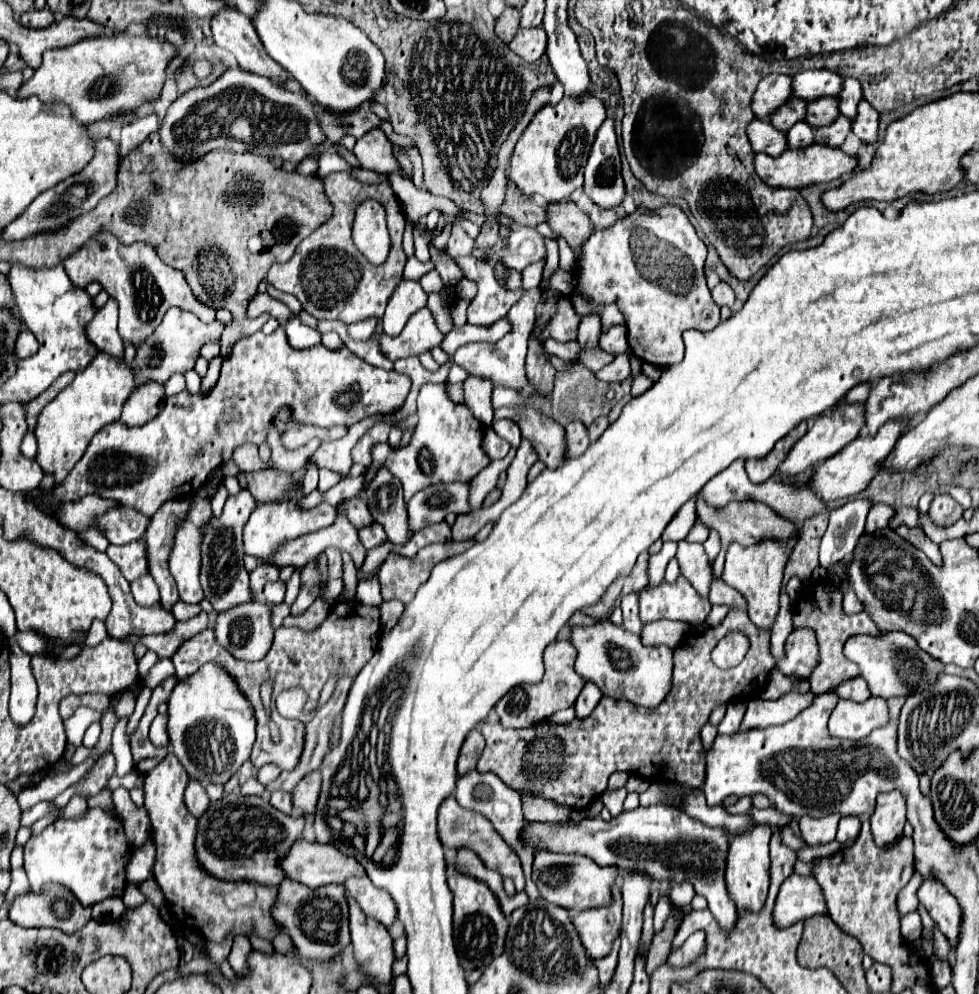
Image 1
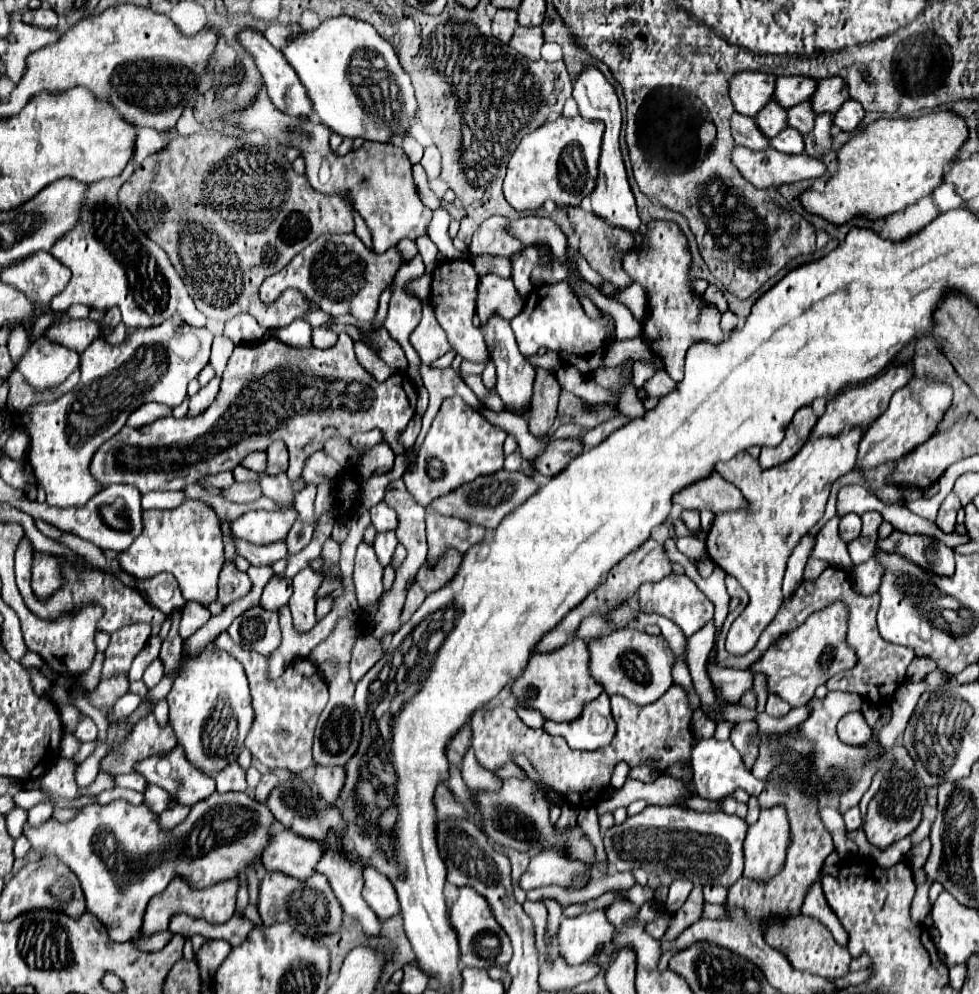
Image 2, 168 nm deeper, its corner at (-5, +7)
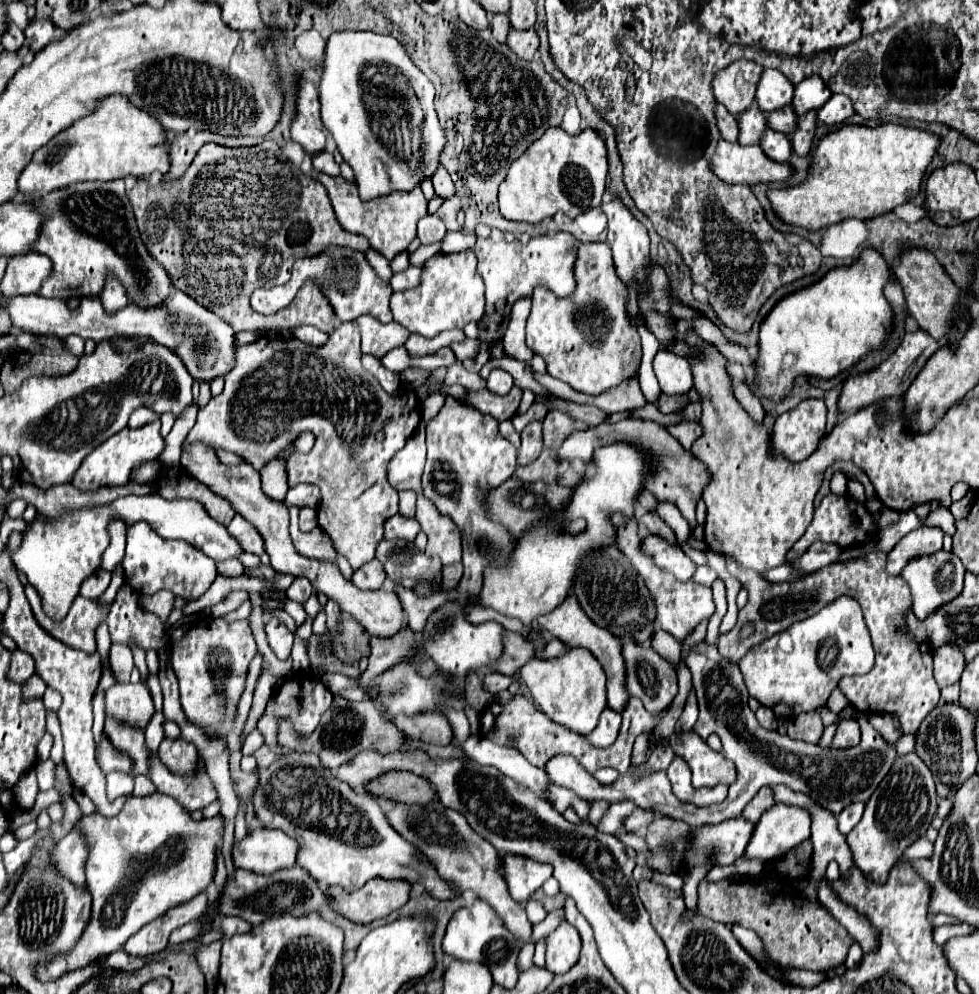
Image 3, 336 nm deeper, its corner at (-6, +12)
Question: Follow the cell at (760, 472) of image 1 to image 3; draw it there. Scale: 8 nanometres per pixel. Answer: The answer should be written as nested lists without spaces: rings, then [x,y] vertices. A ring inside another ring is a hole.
[[[804,400],[796,408],[792,408],[786,414],[776,418],[774,434],[772,434],[772,450],[776,454],[784,454],[790,462],[802,462],[818,448],[824,434],[826,434],[826,406],[824,406],[824,402],[822,400]]]

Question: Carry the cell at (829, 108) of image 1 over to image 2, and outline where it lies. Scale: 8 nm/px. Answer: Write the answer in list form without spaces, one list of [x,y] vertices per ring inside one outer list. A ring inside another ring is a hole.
[[[805,101],[805,103],[799,103],[795,107],[789,109],[789,125],[799,129],[803,135],[807,135],[809,131],[813,131],[813,125],[815,125],[815,111],[813,111],[813,105],[811,101]]]

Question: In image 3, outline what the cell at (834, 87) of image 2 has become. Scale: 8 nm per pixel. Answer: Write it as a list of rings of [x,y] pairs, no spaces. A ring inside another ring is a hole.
[[[810,76],[802,80],[798,86],[794,86],[790,106],[794,108],[796,114],[806,114],[808,110],[816,110],[818,106],[822,106],[830,96],[832,92],[826,88],[826,84],[816,76]]]

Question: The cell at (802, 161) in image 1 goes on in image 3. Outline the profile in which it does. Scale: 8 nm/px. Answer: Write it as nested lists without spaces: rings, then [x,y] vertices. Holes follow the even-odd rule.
[[[718,140],[710,160],[710,172],[728,184],[758,184],[782,182],[790,178],[790,164],[770,162],[758,146],[738,146],[736,142]]]

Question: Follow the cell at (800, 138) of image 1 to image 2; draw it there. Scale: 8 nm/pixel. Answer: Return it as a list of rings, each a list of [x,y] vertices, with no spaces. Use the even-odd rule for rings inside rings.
[[[787,127],[785,131],[781,131],[781,135],[773,137],[773,149],[781,153],[803,153],[805,151],[803,135],[797,129]]]

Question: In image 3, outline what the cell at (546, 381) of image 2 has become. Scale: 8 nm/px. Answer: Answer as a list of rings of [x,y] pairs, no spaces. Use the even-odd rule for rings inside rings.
[[[532,422],[522,430],[522,444],[518,450],[518,466],[534,462],[542,452],[542,422]]]

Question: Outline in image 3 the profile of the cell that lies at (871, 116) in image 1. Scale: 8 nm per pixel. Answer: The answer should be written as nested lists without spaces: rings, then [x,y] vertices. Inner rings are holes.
[[[832,94],[830,100],[824,106],[820,106],[816,112],[818,112],[820,122],[834,126],[834,124],[842,124],[846,118],[850,118],[854,114],[854,108],[852,108],[852,102],[848,100],[848,96]]]

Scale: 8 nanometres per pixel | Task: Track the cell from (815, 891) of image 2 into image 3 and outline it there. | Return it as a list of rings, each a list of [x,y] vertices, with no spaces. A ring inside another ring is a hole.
[[[854,942],[854,944],[850,946],[850,952],[848,952],[848,958],[846,958],[844,966],[846,966],[848,970],[852,970],[852,968],[856,968],[856,966],[860,964],[860,960],[862,960],[862,948]]]

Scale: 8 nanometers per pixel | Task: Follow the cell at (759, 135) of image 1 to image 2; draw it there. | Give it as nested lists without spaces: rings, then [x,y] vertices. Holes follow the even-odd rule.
[[[735,113],[731,119],[731,127],[733,127],[733,139],[737,145],[749,147],[749,149],[759,149],[759,151],[771,147],[771,139],[759,129],[759,125],[753,117]]]

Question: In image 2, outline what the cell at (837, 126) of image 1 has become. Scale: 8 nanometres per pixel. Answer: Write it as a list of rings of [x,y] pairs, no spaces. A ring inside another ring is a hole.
[[[821,113],[815,119],[815,127],[809,135],[805,135],[805,153],[813,157],[823,157],[833,147],[833,115]]]

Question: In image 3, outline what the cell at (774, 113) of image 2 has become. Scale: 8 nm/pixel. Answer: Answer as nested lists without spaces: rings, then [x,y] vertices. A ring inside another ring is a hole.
[[[752,104],[738,116],[738,130],[738,144],[758,144],[758,138],[762,138],[762,132],[766,130],[766,114]]]

